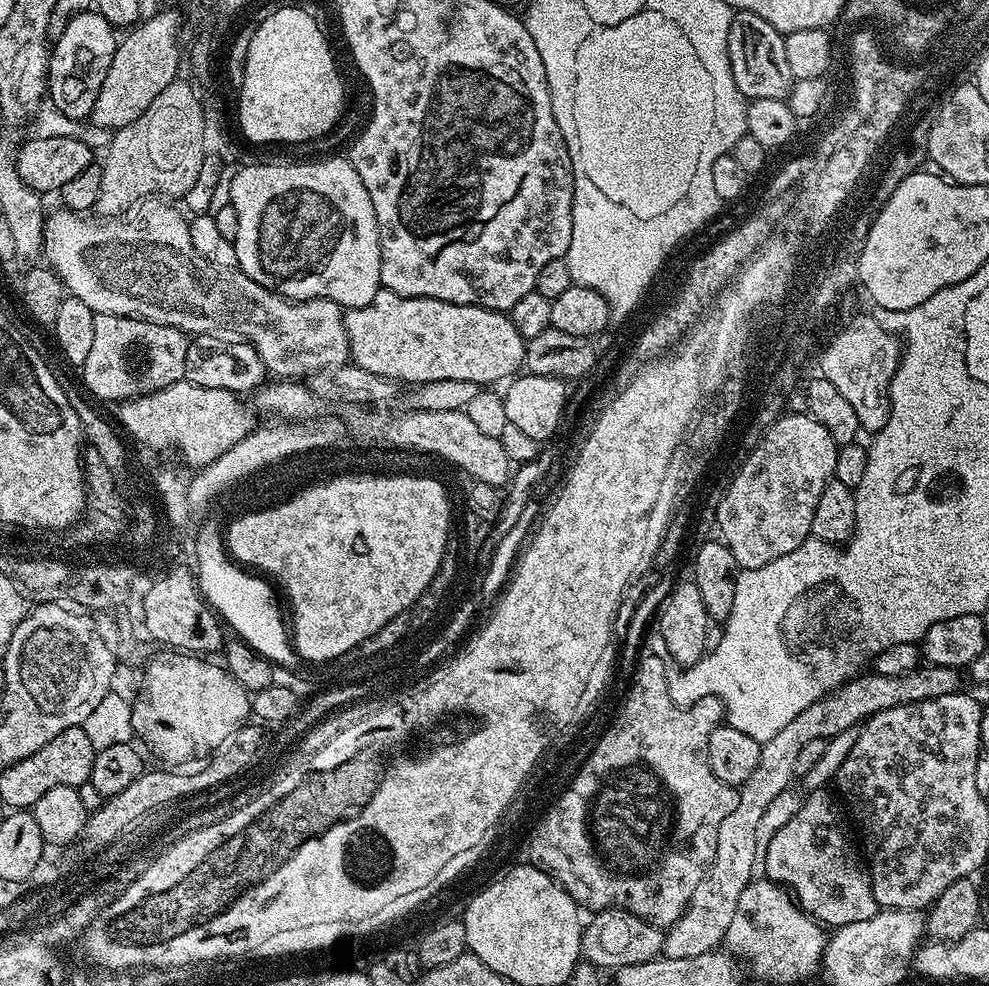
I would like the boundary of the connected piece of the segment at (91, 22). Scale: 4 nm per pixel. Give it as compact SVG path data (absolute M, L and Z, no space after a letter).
M95 10L78 14L70 21L62 38L55 40L50 48L47 86L50 104L62 114L66 114L67 118L87 121L92 115L98 90L102 90L106 70L110 70L110 62L114 58L117 43L118 36L112 25Z

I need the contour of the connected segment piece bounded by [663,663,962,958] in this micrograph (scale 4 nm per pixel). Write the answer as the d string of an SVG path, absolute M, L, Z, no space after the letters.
M925 663L909 672L903 672L901 676L877 676L875 674L861 674L852 677L839 688L832 689L831 692L824 695L818 702L806 706L774 738L763 741L758 754L758 766L754 766L754 774L746 778L744 784L739 785L736 798L736 808L722 818L718 825L718 842L714 850L712 865L708 867L708 872L698 882L694 894L688 903L688 909L684 911L679 918L672 923L671 928L664 934L663 955L670 958L694 958L698 954L717 951L724 944L724 935L726 930L730 930L730 921L734 919L734 910L738 906L738 898L742 898L742 890L754 879L755 870L758 868L758 853L761 851L761 841L756 841L760 836L760 823L764 820L764 815L768 812L768 807L783 794L788 788L788 783L794 780L794 758L798 758L798 750L806 746L806 742L811 740L827 740L829 736L838 734L847 728L855 728L861 725L865 720L870 719L874 714L882 710L890 710L894 706L903 704L913 704L914 702L926 702L926 698L942 698L942 694L954 694L961 691L960 684L961 673L950 666L938 666L937 664Z

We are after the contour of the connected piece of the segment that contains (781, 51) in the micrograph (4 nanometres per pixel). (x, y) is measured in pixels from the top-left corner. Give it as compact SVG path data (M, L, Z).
M736 12L728 31L730 70L738 90L748 100L778 98L787 100L794 79L786 62L785 33L774 30L766 18L758 18L753 12Z

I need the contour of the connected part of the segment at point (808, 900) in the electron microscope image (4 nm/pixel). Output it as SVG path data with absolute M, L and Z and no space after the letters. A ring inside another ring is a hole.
M828 790L807 793L800 809L769 838L762 848L762 872L767 879L792 893L797 904L812 917L833 929L850 922L874 918L877 909L870 906L857 912L860 888L869 887L868 874L861 857L852 853L852 844L840 821L841 809ZM836 804L837 808L836 809ZM860 859L860 860L859 860ZM832 924L832 925L831 925Z

